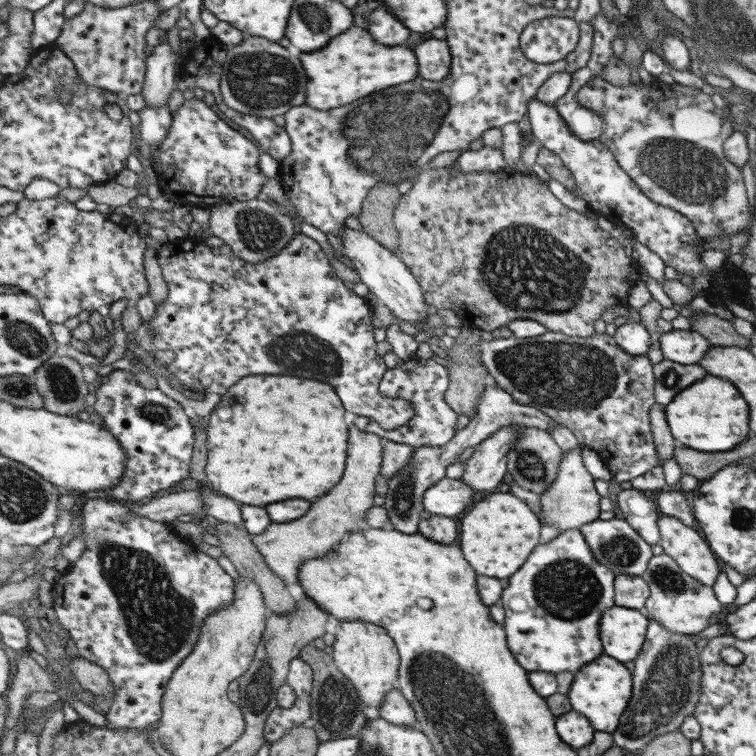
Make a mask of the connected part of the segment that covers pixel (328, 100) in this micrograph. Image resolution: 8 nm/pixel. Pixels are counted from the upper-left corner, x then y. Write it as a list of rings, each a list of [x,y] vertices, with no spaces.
[[[352,26],[349,32],[333,38],[323,50],[317,52],[297,52],[302,60],[311,84],[307,88],[306,105],[323,111],[331,111],[339,106],[347,106],[353,100],[365,98],[419,78],[420,68],[415,51],[405,44],[399,48],[383,46],[373,40],[369,30]]]

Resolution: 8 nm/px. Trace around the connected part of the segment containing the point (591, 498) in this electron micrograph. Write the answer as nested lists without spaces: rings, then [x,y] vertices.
[[[584,448],[575,449],[564,453],[562,463],[560,464],[559,474],[550,487],[543,492],[541,497],[541,520],[543,524],[552,526],[553,528],[559,528],[564,533],[567,530],[579,529],[586,524],[595,522],[599,518],[599,514],[602,514],[599,504],[601,504],[601,494],[597,492],[595,488],[595,477],[591,474],[591,471],[587,468],[584,461]]]

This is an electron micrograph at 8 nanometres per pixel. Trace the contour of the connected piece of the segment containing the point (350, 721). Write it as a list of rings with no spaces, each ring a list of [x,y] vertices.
[[[309,644],[301,651],[300,657],[314,668],[311,725],[318,732],[320,742],[343,738],[360,738],[368,722],[365,714],[361,711],[363,706],[355,685],[337,666],[332,654],[317,650],[312,644]]]

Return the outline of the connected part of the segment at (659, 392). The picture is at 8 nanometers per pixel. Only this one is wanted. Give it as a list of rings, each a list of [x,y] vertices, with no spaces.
[[[664,359],[654,365],[657,384],[655,396],[657,403],[666,407],[672,400],[691,384],[705,378],[706,369],[695,364],[679,364],[673,360]]]

